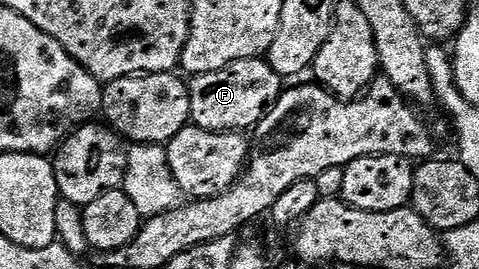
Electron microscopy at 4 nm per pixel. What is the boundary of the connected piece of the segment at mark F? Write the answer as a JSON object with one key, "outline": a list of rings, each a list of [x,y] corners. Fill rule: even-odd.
{"outline":[[[267,59],[230,62],[222,70],[210,70],[210,74],[191,77],[191,123],[211,132],[239,132],[255,129],[256,125],[280,97],[282,78],[268,65]],[[248,128],[248,129],[244,129]]]}

